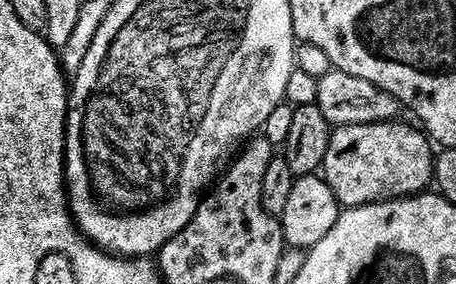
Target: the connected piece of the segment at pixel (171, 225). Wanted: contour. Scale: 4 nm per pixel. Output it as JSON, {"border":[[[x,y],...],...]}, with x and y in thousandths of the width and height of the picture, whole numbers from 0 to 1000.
{"border":[[[211,120],[184,225],[158,282],[151,313],[145,430],[145,658],[154,708],[154,746],[180,824],[204,863],[239,891],[298,915],[309,908],[307,901],[344,898],[419,782],[414,775],[373,775],[373,708],[368,701],[305,746],[246,746],[250,754],[241,754],[219,732],[224,725],[202,665],[200,620],[195,620],[184,458],[191,380],[200,349],[213,331],[217,282],[239,204],[243,165],[232,120]]]}

